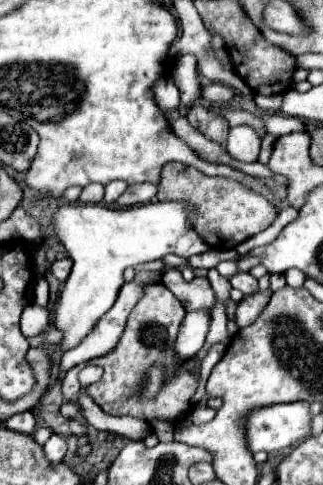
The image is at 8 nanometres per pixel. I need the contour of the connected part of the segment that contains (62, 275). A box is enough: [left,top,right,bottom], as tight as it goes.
[51,258,71,282]

